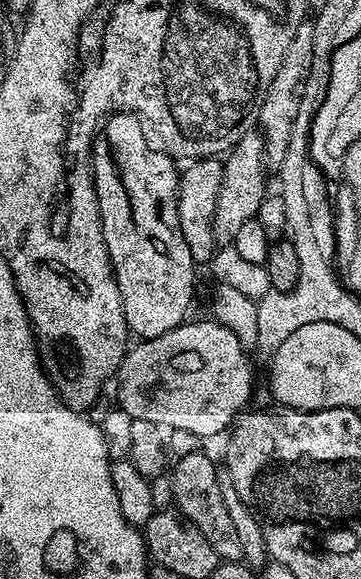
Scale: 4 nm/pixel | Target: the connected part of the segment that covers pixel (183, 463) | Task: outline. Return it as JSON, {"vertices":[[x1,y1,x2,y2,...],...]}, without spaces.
{"vertices":[[200,449,193,450,189,454,180,455,172,463,171,477,174,484,172,505,191,524,195,524,199,532,203,532,207,544,215,548,218,559,226,562,240,562,243,552,239,548,239,536,235,536,235,524,231,524,231,515,223,504,222,475,217,474,216,464,207,455,201,453]]}

